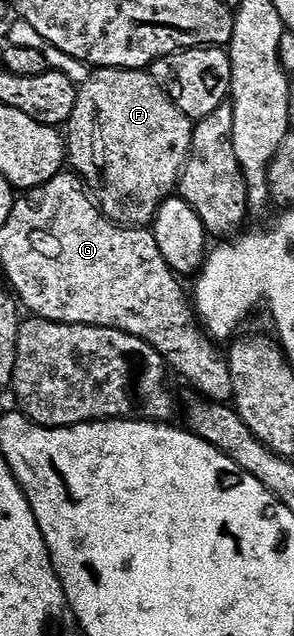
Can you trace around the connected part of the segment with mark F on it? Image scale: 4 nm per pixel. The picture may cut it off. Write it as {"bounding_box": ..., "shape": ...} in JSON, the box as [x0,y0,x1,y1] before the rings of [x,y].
{"bounding_box":[67,68,194,229],"shape":[[[98,68],[90,75],[86,84],[80,85],[77,94],[75,110],[71,114],[67,125],[67,164],[72,171],[76,172],[85,181],[85,187],[91,193],[97,207],[111,223],[127,229],[148,229],[165,200],[178,191],[181,174],[184,172],[185,164],[189,160],[189,153],[193,150],[194,127],[194,121],[188,120],[183,114],[183,110],[179,110],[179,106],[175,106],[175,102],[171,102],[171,98],[167,98],[165,91],[154,82],[148,71],[132,68]]]}

